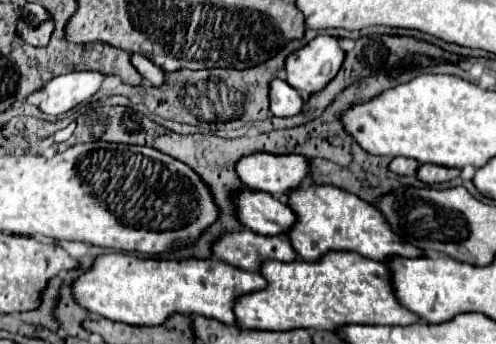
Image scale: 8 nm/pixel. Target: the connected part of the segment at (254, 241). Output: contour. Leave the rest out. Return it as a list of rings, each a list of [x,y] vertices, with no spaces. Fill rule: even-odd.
[[[246,228],[238,232],[224,232],[212,244],[212,254],[222,262],[252,272],[258,272],[260,262],[268,258],[282,262],[298,258],[286,236],[262,236]]]

